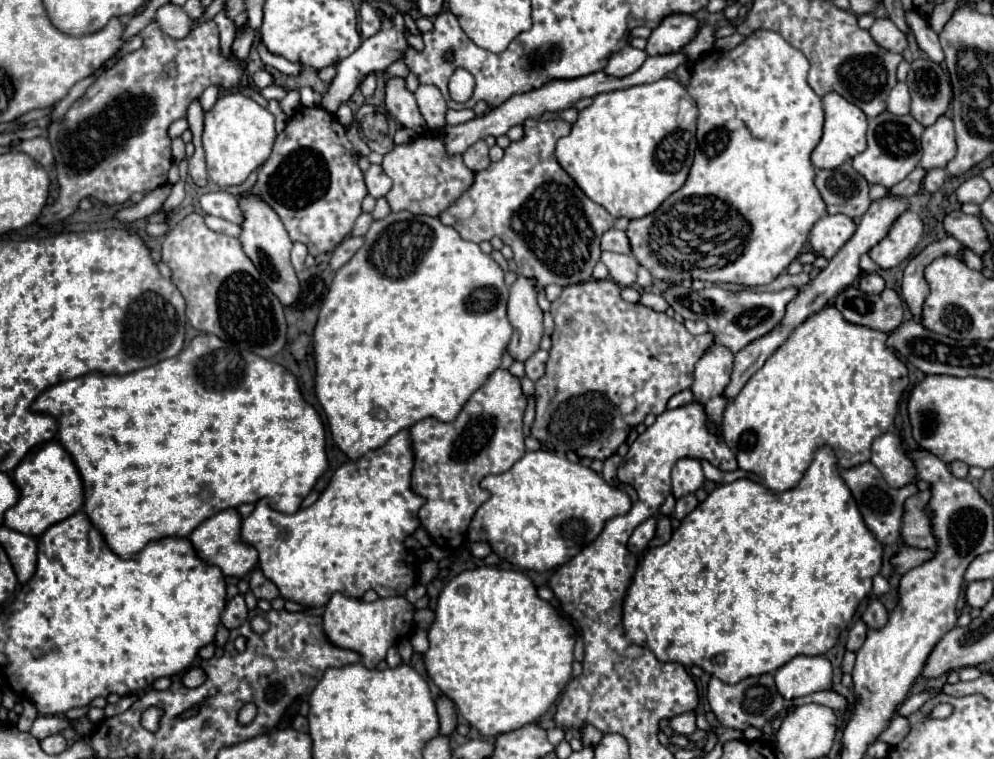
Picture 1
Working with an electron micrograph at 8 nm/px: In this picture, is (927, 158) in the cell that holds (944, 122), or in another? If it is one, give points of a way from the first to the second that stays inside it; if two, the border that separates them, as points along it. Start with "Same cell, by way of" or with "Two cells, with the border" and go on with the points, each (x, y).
Same cell, by way of (932, 150)

